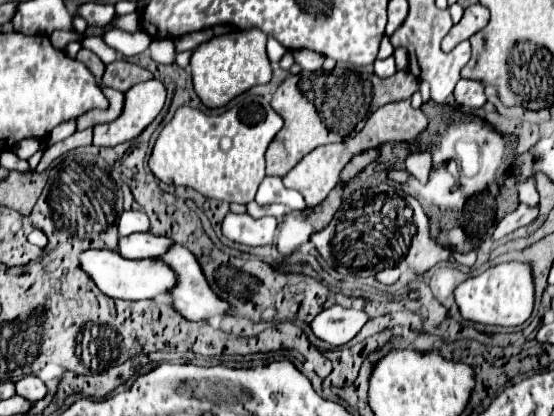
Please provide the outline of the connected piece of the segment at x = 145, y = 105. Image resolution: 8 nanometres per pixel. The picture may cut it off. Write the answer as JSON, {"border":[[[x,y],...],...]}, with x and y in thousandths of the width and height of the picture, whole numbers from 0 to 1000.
{"border":[[[269,192],[226,221],[226,255],[211,288],[175,298],[168,308],[171,351],[211,351],[251,327],[294,264],[298,207],[287,192]]]}

